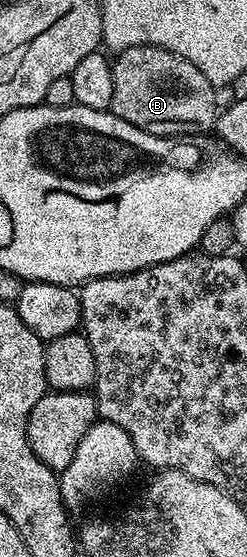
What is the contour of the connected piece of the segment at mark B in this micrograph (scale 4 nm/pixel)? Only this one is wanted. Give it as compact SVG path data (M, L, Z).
M135 46L116 53L112 66L115 94L111 94L111 110L123 122L131 122L131 126L147 130L147 134L174 138L214 131L219 115L215 86L187 58L159 46Z

